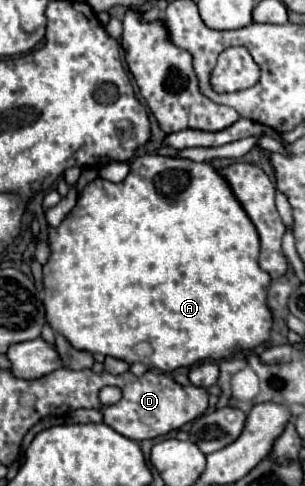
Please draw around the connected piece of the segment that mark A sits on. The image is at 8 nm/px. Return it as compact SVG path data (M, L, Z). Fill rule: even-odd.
M161 155L135 157L131 161L131 173L127 175L125 181L111 183L105 179L95 179L81 191L75 209L65 217L65 221L57 229L49 227L49 247L51 247L51 257L47 265L43 267L47 321L53 327L53 331L67 337L75 349L111 355L127 363L141 361L149 367L155 367L167 373L177 367L191 367L205 359L211 359L211 361L227 359L241 349L243 351L253 349L269 339L269 333L273 327L273 315L267 307L267 289L269 289L271 277L267 271L259 267L259 233L253 221L249 219L249 215L245 213L245 209L241 207L241 203L237 201L237 197L233 195L233 189L227 183L227 179L211 163L195 163L191 159L161 157ZM141 341L151 345L153 349L151 355L141 357L137 355L137 351L125 351L135 347Z

